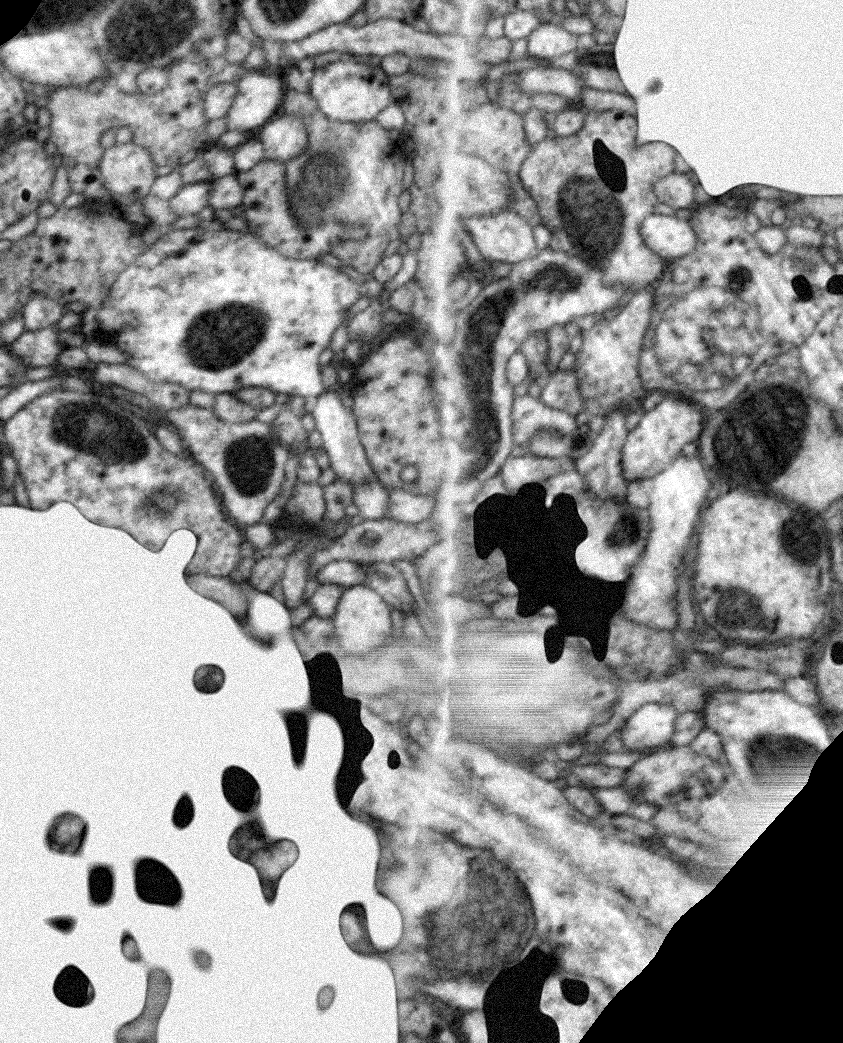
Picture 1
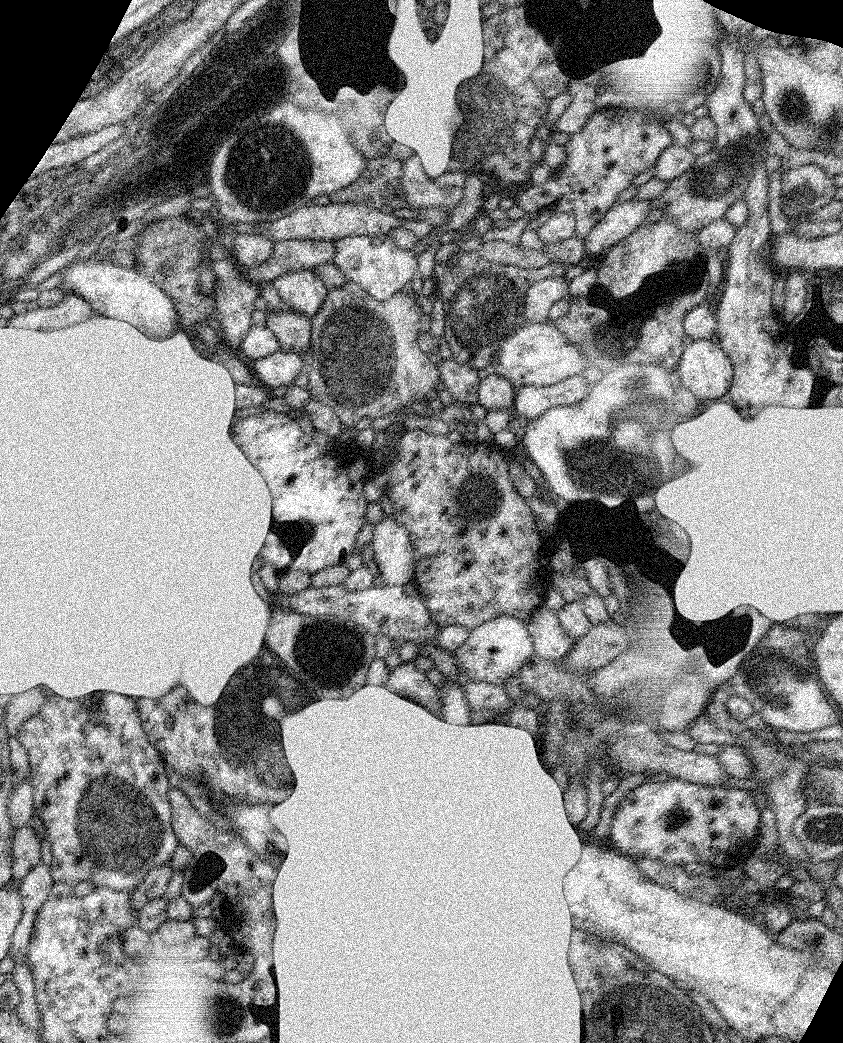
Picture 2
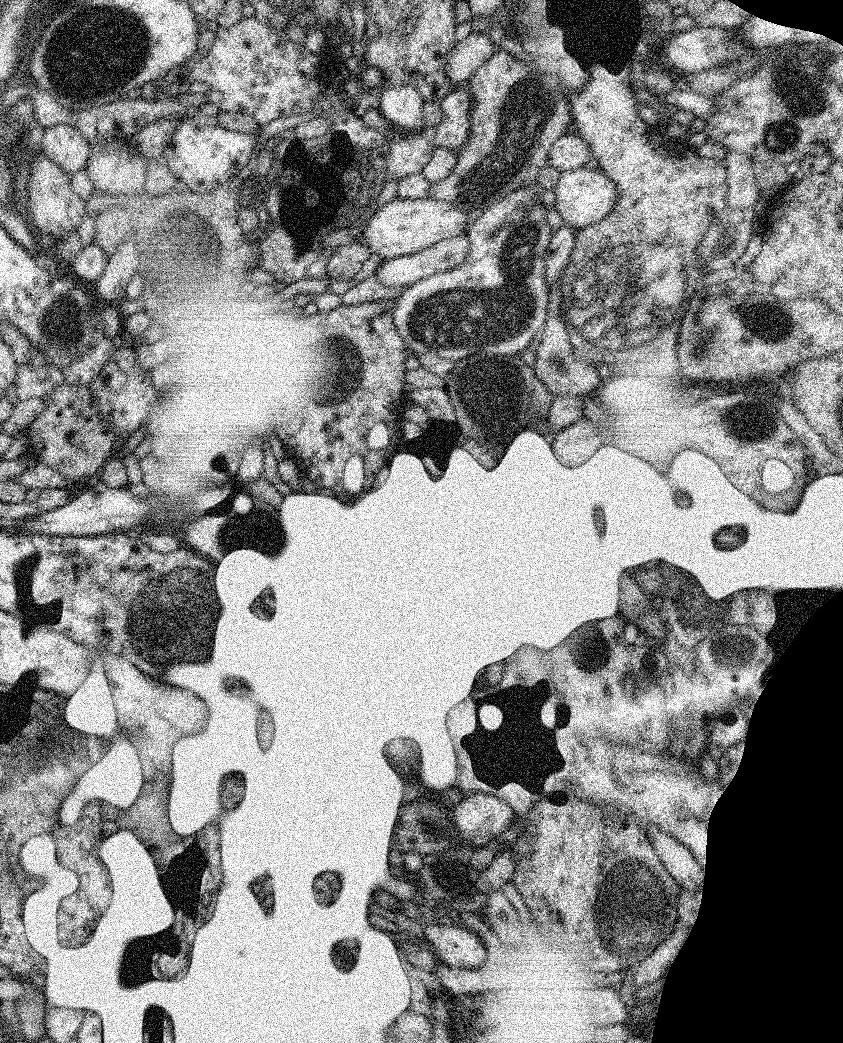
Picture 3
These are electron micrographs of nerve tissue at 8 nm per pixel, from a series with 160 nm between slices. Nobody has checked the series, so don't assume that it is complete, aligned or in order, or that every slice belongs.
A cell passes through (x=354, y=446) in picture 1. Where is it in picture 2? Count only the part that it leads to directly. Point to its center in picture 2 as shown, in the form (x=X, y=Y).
(x=391, y=546)

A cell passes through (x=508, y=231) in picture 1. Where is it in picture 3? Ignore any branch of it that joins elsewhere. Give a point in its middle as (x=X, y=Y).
(x=394, y=271)

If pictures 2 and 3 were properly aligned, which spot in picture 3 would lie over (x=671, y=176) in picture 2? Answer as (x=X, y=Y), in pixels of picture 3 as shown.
(x=493, y=15)

